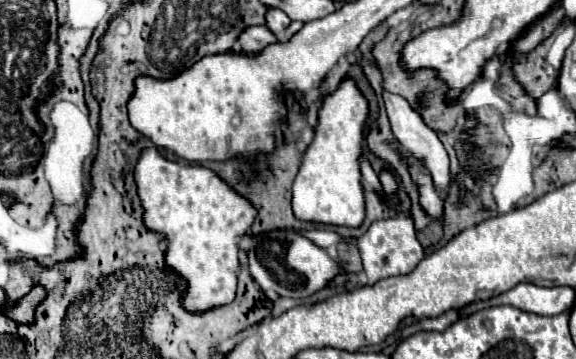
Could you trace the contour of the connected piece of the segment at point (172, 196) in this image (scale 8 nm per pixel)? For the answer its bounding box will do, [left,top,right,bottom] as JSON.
[135,148,257,314]

